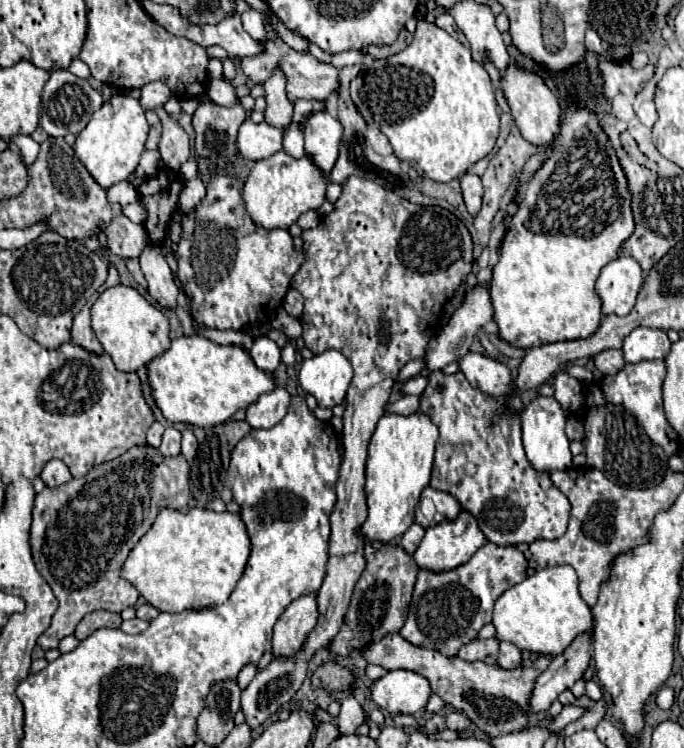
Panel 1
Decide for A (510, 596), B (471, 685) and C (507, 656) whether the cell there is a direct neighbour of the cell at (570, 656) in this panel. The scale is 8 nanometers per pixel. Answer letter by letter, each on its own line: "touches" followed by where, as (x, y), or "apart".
A: touches (571, 643)
B: touches (533, 687)
C: apart

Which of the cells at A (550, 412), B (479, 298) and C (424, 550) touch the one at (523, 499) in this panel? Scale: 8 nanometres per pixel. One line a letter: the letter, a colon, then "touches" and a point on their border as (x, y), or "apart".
A: touches (525, 453)
B: touches (434, 370)
C: touches (477, 522)

